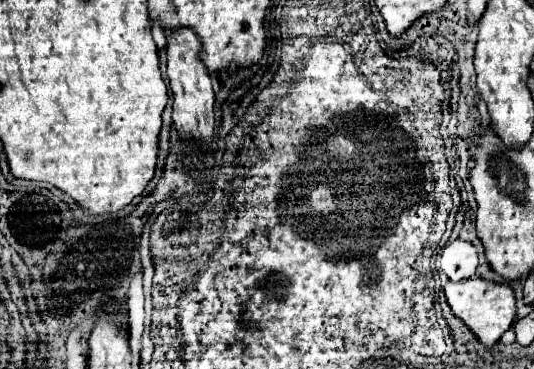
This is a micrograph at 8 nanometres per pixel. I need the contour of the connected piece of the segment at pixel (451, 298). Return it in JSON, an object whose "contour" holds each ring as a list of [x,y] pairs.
{"contour":[[[470,277],[462,281],[448,281],[444,285],[444,293],[454,315],[458,315],[488,347],[494,345],[516,319],[516,297],[514,289],[508,283],[494,283],[482,277]]]}

